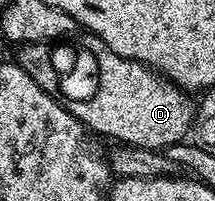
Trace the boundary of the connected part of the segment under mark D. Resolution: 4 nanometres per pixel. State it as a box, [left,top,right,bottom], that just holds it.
[58,34,195,151]

